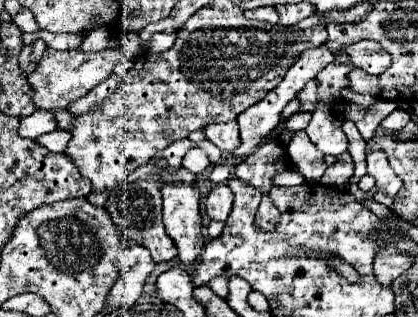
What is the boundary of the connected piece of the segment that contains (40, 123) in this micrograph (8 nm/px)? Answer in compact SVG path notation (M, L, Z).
M35 110L31 116L19 120L19 136L37 138L45 132L53 132L57 128L57 120L49 110Z

